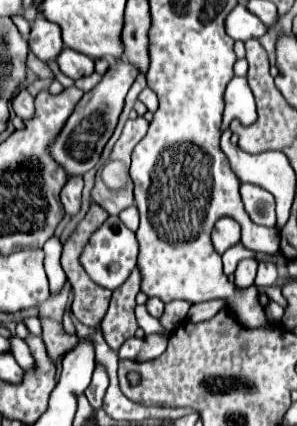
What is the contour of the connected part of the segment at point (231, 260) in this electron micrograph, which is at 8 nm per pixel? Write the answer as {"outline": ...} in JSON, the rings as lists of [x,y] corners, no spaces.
{"outline":[[[242,243],[232,245],[232,247],[222,255],[224,273],[226,273],[226,275],[232,275],[232,273],[234,273],[234,269],[236,269],[236,265],[238,265],[242,259],[250,259],[250,257],[254,257],[254,253],[252,253],[252,251],[248,251]]]}

